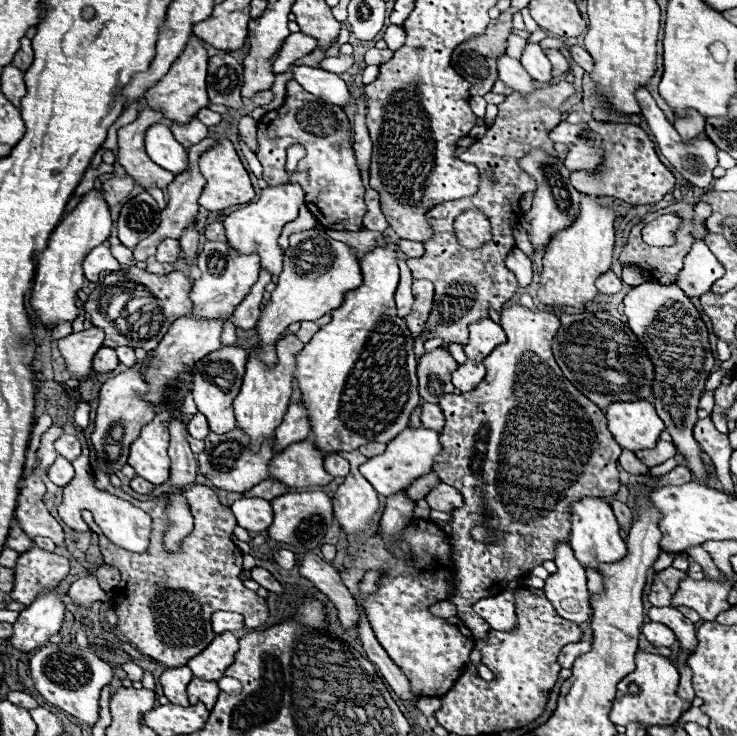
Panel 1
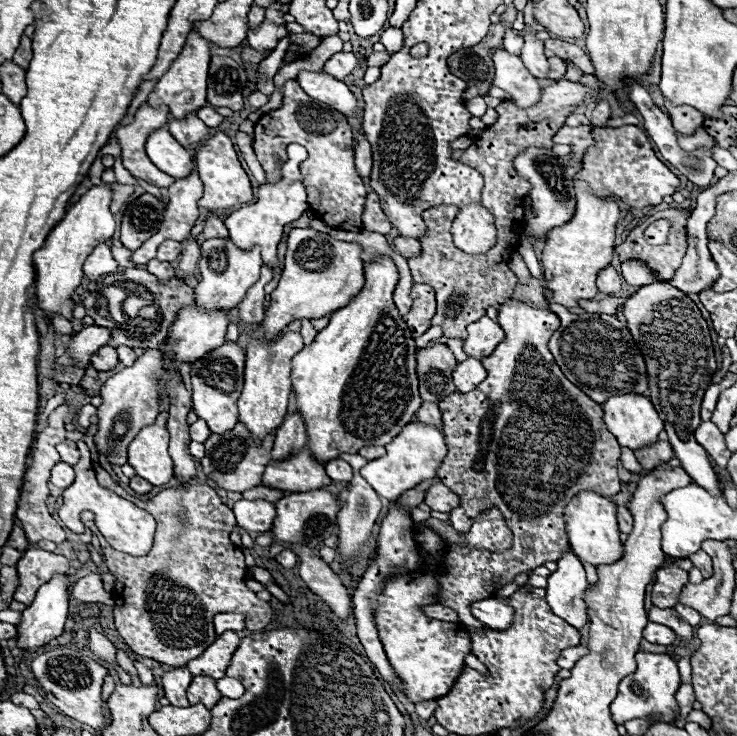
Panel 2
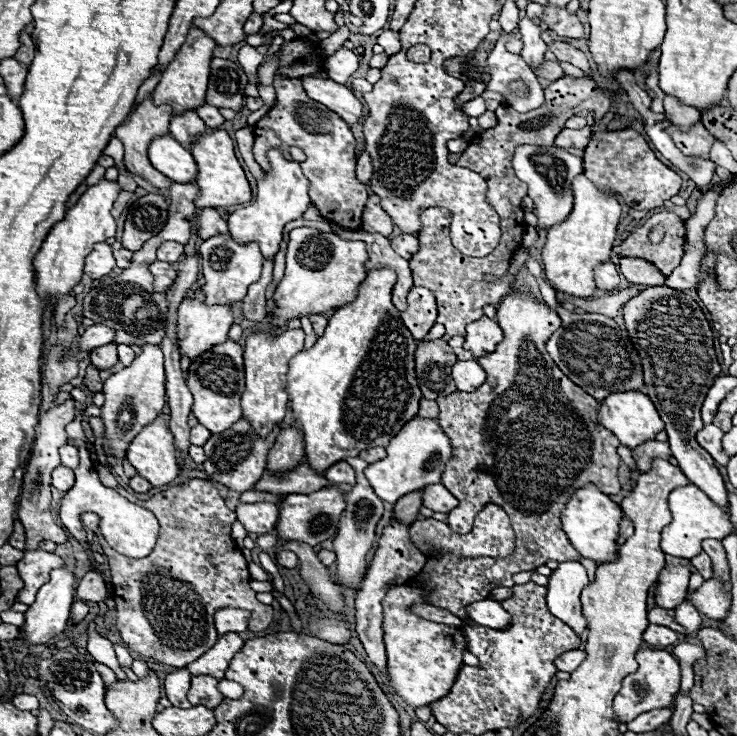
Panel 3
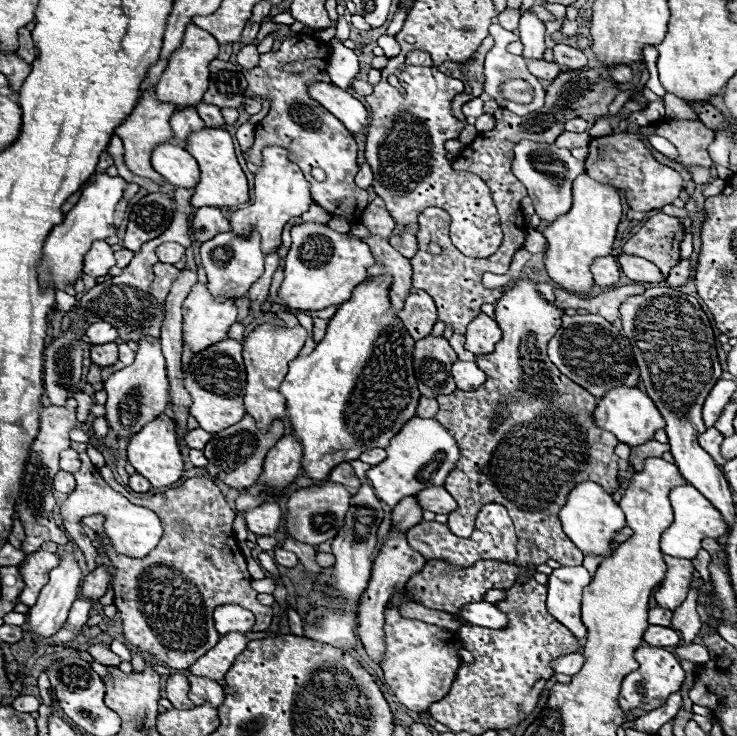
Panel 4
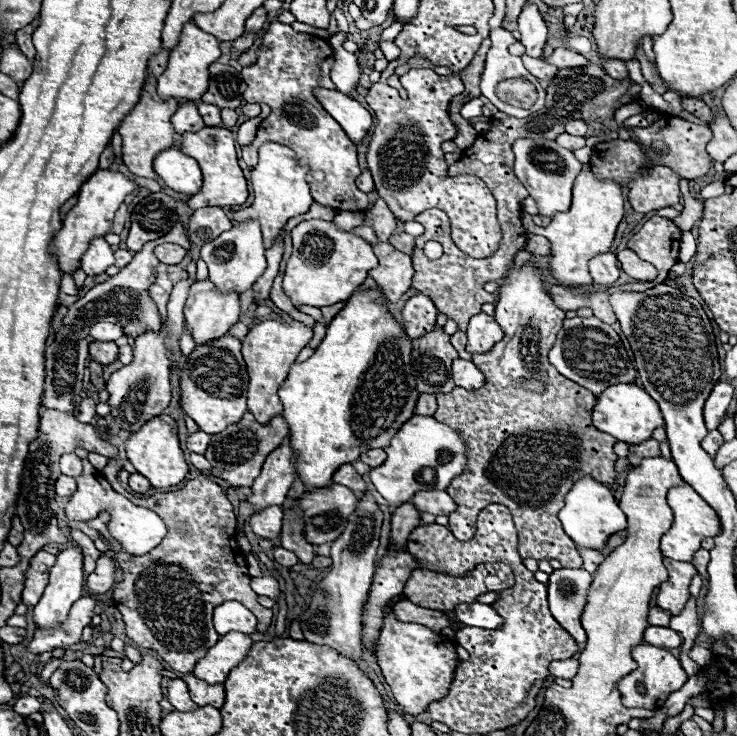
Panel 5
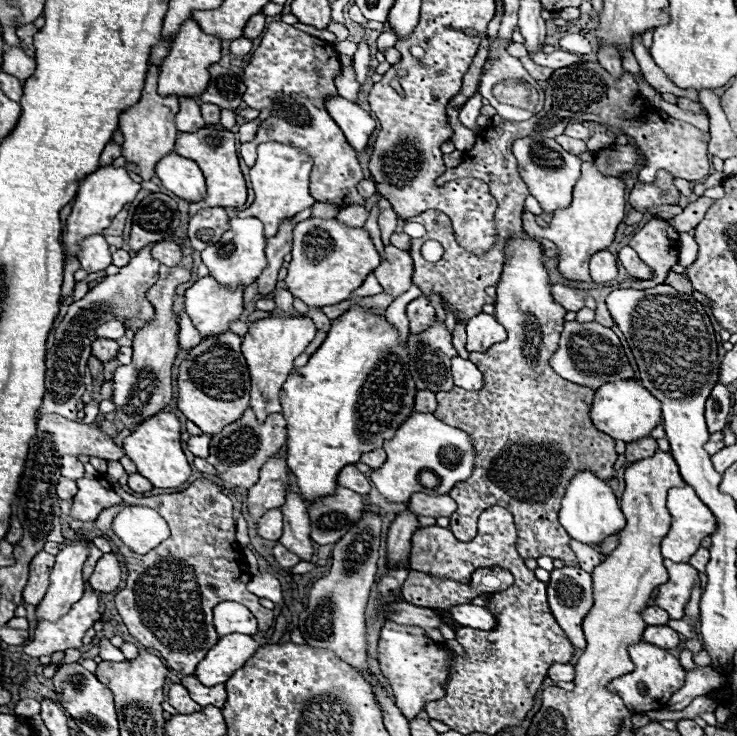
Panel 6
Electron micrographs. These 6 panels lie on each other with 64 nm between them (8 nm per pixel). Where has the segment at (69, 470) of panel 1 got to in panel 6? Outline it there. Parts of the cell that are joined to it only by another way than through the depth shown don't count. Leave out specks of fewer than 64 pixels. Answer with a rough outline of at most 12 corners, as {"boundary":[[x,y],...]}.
{"boundary":[[68,478],[58,482],[58,498],[70,500],[76,494],[76,482]]}

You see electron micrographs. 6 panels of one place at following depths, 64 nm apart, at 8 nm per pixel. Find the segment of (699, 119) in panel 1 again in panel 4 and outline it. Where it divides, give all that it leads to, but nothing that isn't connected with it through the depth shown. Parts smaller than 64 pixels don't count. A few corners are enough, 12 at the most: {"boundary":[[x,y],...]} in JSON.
{"boundary":[[666,94],[668,120],[696,120],[696,114],[682,98]]}

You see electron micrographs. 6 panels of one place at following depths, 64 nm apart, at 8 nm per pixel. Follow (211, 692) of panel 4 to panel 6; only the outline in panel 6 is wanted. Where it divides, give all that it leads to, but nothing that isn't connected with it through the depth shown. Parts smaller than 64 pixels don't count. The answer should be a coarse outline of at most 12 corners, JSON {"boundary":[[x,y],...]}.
{"boundary":[[184,676],[192,700],[222,708],[224,684],[204,686],[196,676]]}

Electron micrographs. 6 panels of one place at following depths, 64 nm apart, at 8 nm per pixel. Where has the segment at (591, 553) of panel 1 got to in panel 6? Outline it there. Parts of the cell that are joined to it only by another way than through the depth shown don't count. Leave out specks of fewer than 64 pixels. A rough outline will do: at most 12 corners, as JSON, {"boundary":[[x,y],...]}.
{"boundary":[[578,472],[562,498],[560,524],[596,546],[626,518],[612,488]]}

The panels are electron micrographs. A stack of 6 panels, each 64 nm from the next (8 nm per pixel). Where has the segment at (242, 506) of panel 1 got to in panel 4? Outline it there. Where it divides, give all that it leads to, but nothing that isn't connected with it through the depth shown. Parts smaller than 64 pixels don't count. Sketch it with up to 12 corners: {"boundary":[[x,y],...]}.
{"boundary":[[266,502],[244,512],[250,532],[272,536],[282,510]]}

